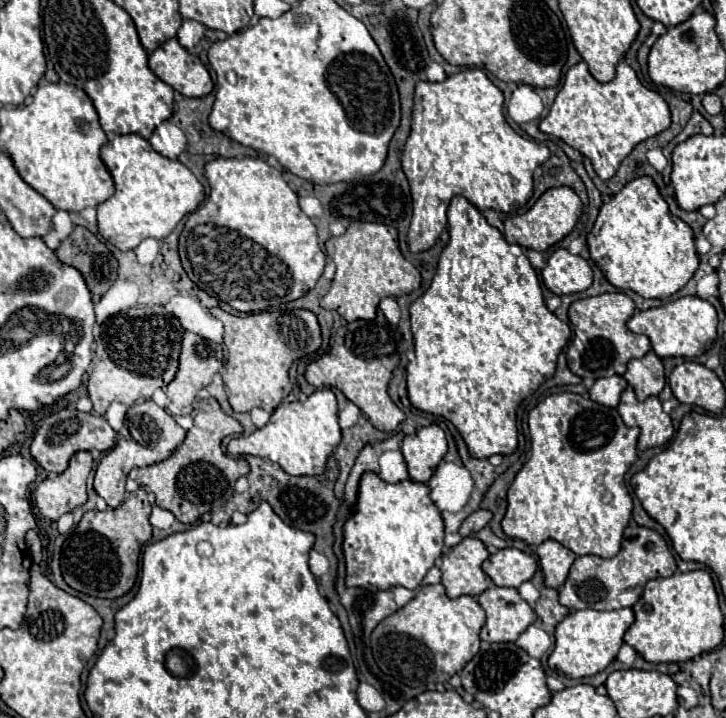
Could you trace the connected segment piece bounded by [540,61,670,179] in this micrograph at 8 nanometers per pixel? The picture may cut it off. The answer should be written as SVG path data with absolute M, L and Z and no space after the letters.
M584 61L574 65L566 73L564 85L558 91L550 113L540 121L540 131L564 139L570 147L588 157L600 179L610 179L618 171L622 159L638 143L662 133L668 127L668 103L656 91L644 87L626 61L618 63L616 79L610 83L596 81Z

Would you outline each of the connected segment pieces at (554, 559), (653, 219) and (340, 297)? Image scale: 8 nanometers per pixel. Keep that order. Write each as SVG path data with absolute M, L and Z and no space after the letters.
M552 539L538 545L536 555L540 559L540 567L544 571L546 585L554 587L554 589L562 587L576 555L570 549L566 549L564 545L560 545L558 541L552 541Z
M650 177L626 183L620 193L600 207L594 229L588 235L588 249L592 261L614 287L634 291L646 299L668 299L690 281L700 263L690 225L670 213Z
M356 221L344 235L326 241L326 255L336 263L336 275L330 291L322 297L320 307L338 311L348 323L356 319L372 319L382 297L400 297L420 287L420 273L402 255L398 247L398 231L390 225Z

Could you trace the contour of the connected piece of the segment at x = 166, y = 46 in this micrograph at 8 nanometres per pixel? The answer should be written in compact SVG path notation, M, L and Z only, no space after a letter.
M178 39L162 43L148 59L150 69L178 93L186 97L204 97L212 91L214 83L204 63L188 53Z

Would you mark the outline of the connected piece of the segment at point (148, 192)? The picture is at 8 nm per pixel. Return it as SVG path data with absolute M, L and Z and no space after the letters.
M136 133L118 135L112 141L108 141L102 147L102 161L106 163L108 171L114 177L116 193L108 201L98 205L98 231L106 241L116 245L120 251L136 249L140 245L140 241L144 241L148 237L152 237L152 239L168 237L174 231L174 227L180 223L180 219L194 213L196 207L204 199L202 183L194 177L194 173L186 165L156 153L152 149L152 145L144 137L140 137Z

